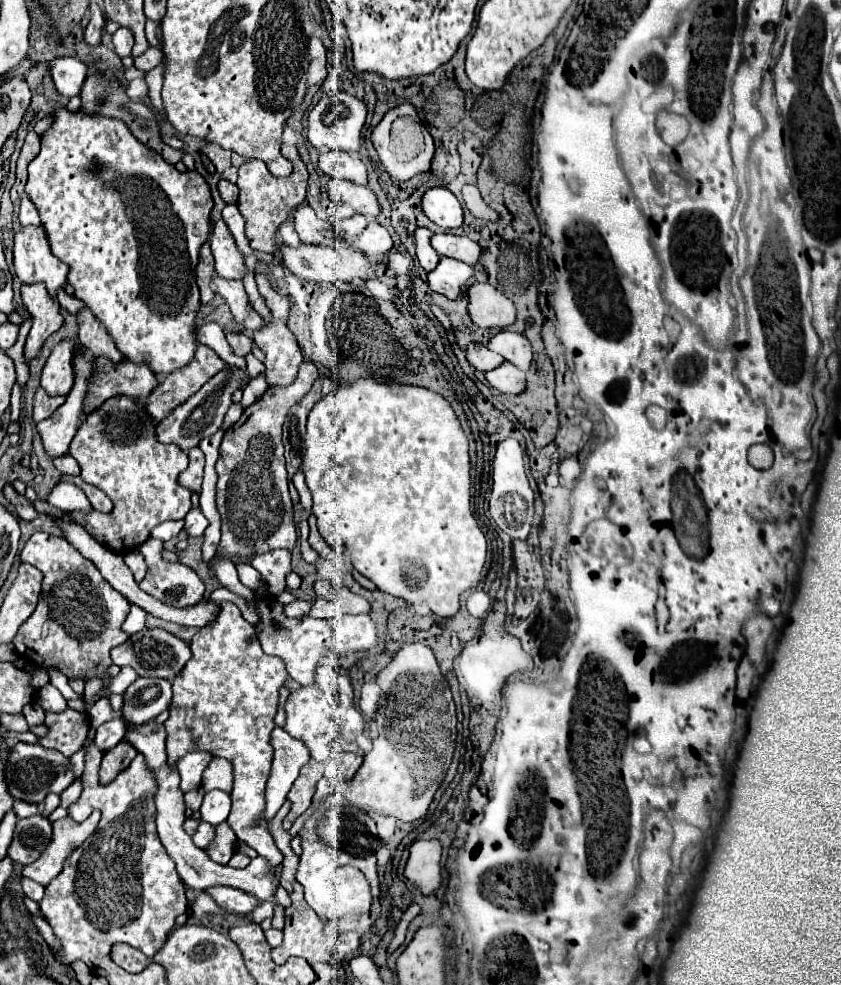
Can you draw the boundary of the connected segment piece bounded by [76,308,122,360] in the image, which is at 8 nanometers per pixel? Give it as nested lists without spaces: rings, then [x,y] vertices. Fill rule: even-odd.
[[[82,308],[76,314],[76,320],[78,320],[78,340],[84,348],[88,348],[94,356],[110,356],[112,360],[122,358],[108,330],[98,322],[98,318],[88,308]]]

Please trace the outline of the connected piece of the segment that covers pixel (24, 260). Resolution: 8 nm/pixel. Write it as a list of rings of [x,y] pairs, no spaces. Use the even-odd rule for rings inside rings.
[[[26,226],[14,232],[14,268],[24,284],[46,284],[50,296],[56,296],[56,290],[66,284],[68,268],[50,252],[42,226]]]

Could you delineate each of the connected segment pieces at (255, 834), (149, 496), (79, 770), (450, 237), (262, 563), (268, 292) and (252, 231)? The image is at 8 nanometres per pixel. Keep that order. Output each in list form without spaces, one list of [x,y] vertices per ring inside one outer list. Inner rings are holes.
[[[222,602],[222,612],[218,614],[218,620],[206,628],[200,628],[194,636],[192,644],[192,658],[188,660],[186,668],[182,670],[182,676],[172,680],[172,704],[170,704],[170,718],[166,720],[164,728],[168,732],[166,748],[168,748],[168,762],[174,766],[178,762],[178,756],[182,752],[190,750],[206,750],[214,756],[222,756],[232,762],[234,782],[231,792],[232,808],[227,822],[244,844],[248,844],[252,850],[258,852],[258,856],[266,858],[270,868],[280,866],[282,852],[272,842],[270,834],[266,832],[266,820],[258,820],[258,826],[252,826],[254,820],[260,816],[264,806],[264,790],[266,780],[270,776],[270,764],[272,764],[272,746],[270,746],[270,732],[274,728],[274,714],[278,704],[278,690],[284,686],[284,680],[288,678],[288,672],[280,658],[266,656],[260,648],[260,642],[256,638],[254,626],[250,626],[242,614],[234,614],[232,602]],[[198,738],[198,744],[192,744],[192,740]]]
[[[118,396],[102,404],[100,412],[90,416],[82,428],[78,428],[70,456],[80,466],[81,478],[89,484],[102,488],[114,504],[112,514],[88,512],[72,514],[76,522],[84,522],[86,530],[114,552],[126,554],[140,548],[150,530],[164,520],[180,520],[190,510],[190,492],[178,484],[178,474],[186,470],[188,456],[174,444],[158,444],[154,440],[152,420],[148,420],[142,402],[134,404],[132,398]]]
[[[88,737],[85,740],[84,746],[75,754],[70,757],[71,764],[72,764],[72,772],[74,773],[75,779],[80,777],[84,770],[84,756],[86,753],[86,748],[90,746],[93,740],[89,739]]]
[[[434,234],[432,244],[440,256],[450,256],[456,260],[462,260],[466,264],[476,264],[480,258],[480,246],[474,244],[466,236],[454,236],[454,234]]]
[[[270,550],[262,556],[254,556],[250,560],[250,566],[260,572],[260,576],[266,580],[268,588],[272,590],[272,596],[284,592],[286,588],[286,574],[292,572],[290,568],[290,552],[288,550]]]
[[[256,272],[256,284],[260,290],[260,296],[264,298],[270,314],[272,314],[272,322],[264,322],[262,328],[258,328],[254,332],[254,344],[264,352],[264,366],[266,366],[266,380],[270,386],[288,386],[294,382],[294,376],[298,374],[298,366],[302,364],[302,352],[300,346],[294,338],[294,334],[286,328],[286,318],[288,318],[288,310],[290,310],[290,300],[288,296],[280,296],[272,290],[272,284],[268,280],[266,274]]]
[[[292,144],[281,145],[282,155],[294,164],[294,172],[288,178],[276,178],[270,174],[264,162],[260,160],[250,160],[238,168],[238,180],[236,186],[240,190],[238,196],[238,210],[246,220],[246,238],[250,240],[250,246],[260,252],[274,252],[278,250],[276,246],[276,230],[278,226],[290,216],[290,210],[294,206],[300,206],[306,198],[306,182],[308,182],[308,170],[304,162],[300,160],[296,146]]]

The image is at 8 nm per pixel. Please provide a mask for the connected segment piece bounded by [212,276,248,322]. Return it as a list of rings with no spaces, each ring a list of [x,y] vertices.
[[[214,276],[212,282],[214,282],[214,290],[230,306],[234,322],[244,322],[244,318],[248,314],[248,294],[242,286],[242,280],[226,280],[226,278]]]

